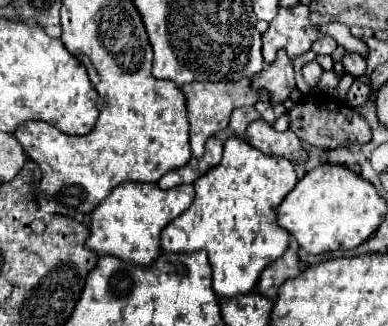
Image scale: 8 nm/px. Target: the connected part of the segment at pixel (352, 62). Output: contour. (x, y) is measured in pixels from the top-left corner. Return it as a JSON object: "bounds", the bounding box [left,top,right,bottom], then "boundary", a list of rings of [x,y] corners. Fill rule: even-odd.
{"bounds":[342,54,366,76],"boundary":[[[346,54],[342,58],[342,64],[344,64],[344,70],[352,76],[366,74],[366,60],[360,54]]]}

